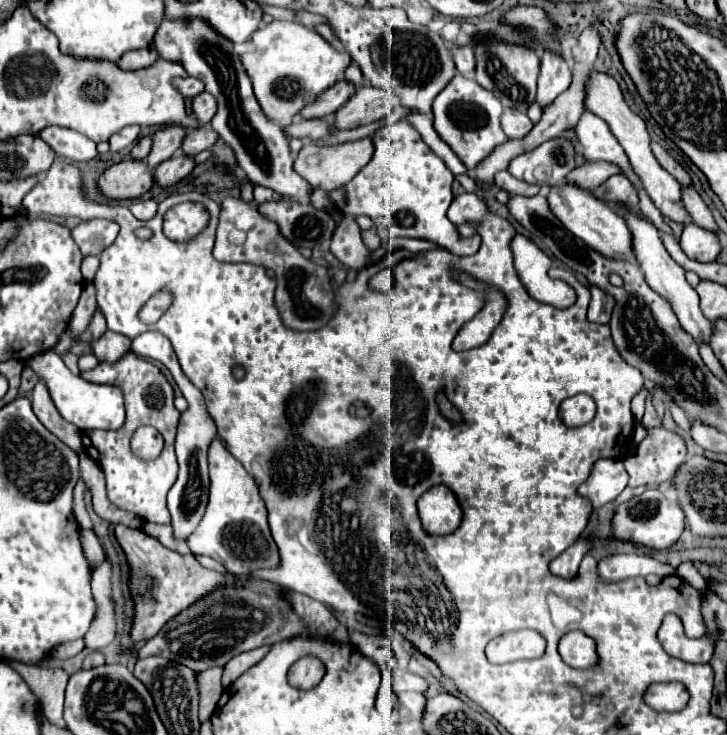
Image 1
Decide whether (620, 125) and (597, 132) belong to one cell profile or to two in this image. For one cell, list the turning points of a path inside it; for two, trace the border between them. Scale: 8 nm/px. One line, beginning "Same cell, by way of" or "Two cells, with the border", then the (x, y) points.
Two cells, with the border (585, 109), (593, 112), (606, 122), (607, 127), (610, 127), (612, 134), (614, 134), (620, 146), (622, 146), (630, 164)

